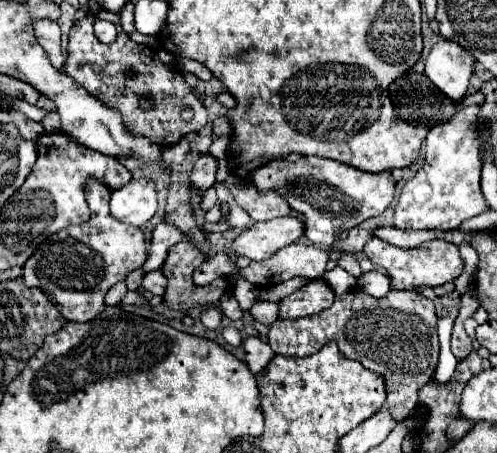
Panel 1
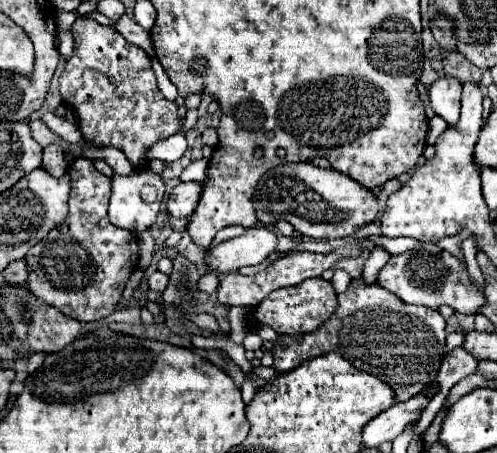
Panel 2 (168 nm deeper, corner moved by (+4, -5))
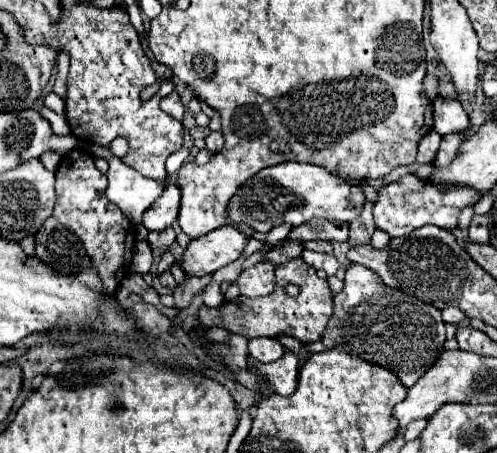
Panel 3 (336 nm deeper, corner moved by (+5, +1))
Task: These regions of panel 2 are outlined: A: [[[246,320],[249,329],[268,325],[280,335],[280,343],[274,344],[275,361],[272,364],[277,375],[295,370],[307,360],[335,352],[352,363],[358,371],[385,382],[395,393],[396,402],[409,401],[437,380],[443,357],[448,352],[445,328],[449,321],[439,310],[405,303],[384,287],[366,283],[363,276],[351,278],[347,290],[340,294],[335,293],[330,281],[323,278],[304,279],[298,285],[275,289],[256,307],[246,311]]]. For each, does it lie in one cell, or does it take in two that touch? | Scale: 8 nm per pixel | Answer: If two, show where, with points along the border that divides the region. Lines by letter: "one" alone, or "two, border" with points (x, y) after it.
A: two, border (338, 294), (336, 308), (316, 330), (298, 336), (280, 335)

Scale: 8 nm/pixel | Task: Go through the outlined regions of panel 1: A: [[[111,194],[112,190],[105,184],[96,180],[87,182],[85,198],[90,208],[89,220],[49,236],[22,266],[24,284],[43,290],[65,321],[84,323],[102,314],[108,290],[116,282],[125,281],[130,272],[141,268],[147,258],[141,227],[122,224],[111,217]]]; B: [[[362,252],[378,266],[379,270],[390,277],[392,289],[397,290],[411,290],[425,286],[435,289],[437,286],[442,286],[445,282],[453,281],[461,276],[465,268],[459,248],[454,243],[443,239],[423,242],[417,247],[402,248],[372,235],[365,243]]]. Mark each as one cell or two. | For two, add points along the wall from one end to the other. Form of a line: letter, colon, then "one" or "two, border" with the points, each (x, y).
A: one
B: one

